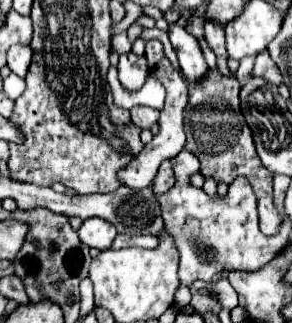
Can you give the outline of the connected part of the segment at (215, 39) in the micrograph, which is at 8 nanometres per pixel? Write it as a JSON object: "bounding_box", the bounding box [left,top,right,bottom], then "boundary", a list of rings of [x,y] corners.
{"bounding_box":[204,19,226,57],"boundary":[[[208,19],[208,21],[204,23],[204,29],[206,29],[206,33],[204,33],[204,39],[208,41],[210,49],[212,49],[212,51],[214,51],[214,53],[216,53],[218,57],[226,57],[226,41],[224,41],[224,27]]]}

